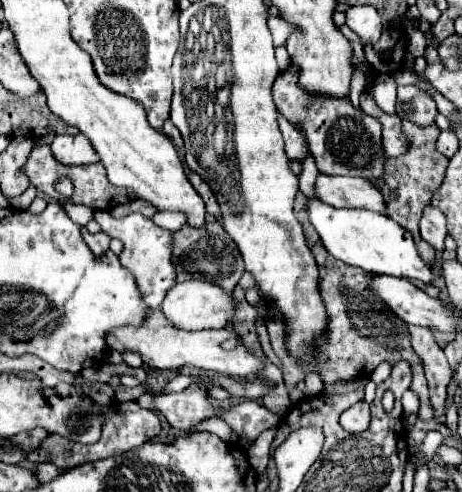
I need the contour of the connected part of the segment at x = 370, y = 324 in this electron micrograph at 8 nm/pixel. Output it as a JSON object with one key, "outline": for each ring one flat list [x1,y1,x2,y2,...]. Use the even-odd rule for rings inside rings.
{"outline":[[299,193,295,199,295,211,297,219,303,225,305,237,309,247,313,249,315,261,321,267,319,269,319,291,321,297,327,305,327,317,329,317,329,331,327,331,327,345,323,347,321,359,319,359,319,373,325,383,335,383,335,381,345,381,345,379,355,379,355,377,365,377,371,375,373,369,381,361,389,361,391,365,399,359,409,361,411,371,413,371,413,381,411,390,420,399,418,418,421,421,431,421,433,419,433,405,429,399,427,391,427,379,421,367,421,359,417,359,417,353,413,351,409,343,409,333,407,325,401,323,383,303,369,291,369,275,357,267,351,267,347,263,341,263,339,259,333,259,325,247,321,245,321,239,317,239,317,233,313,227,309,227,309,219,305,219,305,195],[327,357,327,363,323,361]]}

